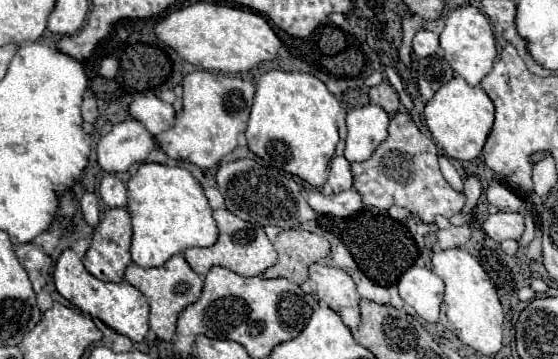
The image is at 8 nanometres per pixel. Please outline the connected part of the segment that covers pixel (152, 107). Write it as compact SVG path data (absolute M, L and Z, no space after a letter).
M139 96L131 104L131 116L139 120L151 134L161 134L175 124L175 110L157 96Z

